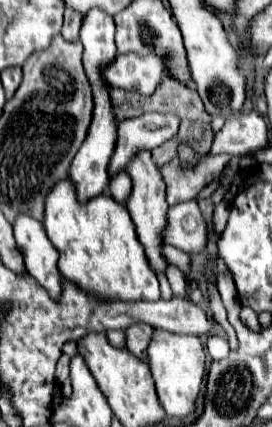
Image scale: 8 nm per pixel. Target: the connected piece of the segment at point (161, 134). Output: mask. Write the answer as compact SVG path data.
M145 112L137 118L127 118L117 124L117 146L109 162L109 178L125 172L133 156L151 150L171 140L179 130L179 120L171 114Z

